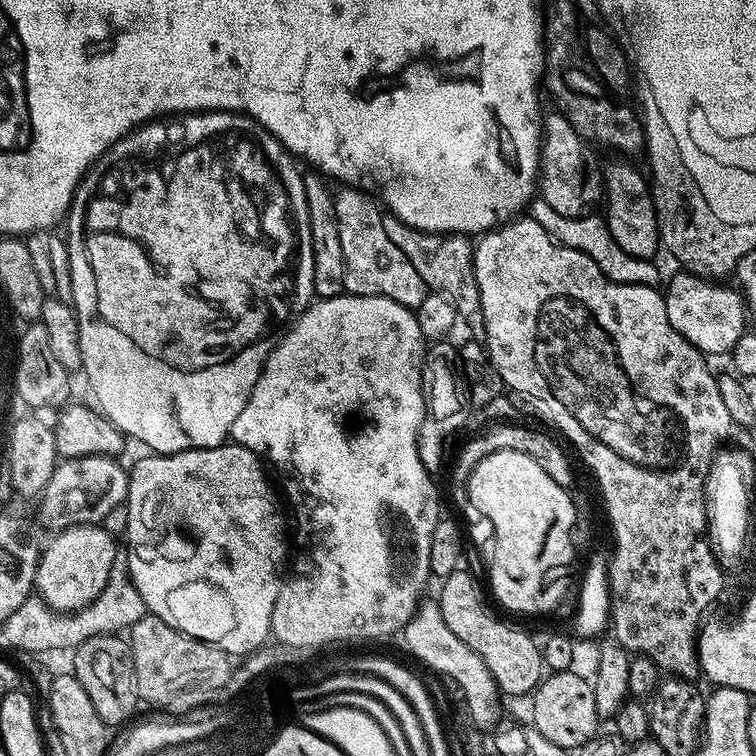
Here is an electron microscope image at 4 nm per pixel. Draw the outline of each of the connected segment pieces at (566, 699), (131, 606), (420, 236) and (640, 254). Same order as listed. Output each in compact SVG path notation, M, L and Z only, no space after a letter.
M549 671L531 693L531 700L532 724L537 734L556 748L578 750L601 731L602 719L595 705L594 690L590 682L572 671Z
M117 562L112 567L112 573L106 582L103 594L93 604L80 612L69 614L56 612L45 600L30 598L26 602L22 602L22 606L18 606L18 610L14 610L14 614L10 614L6 625L6 631L8 631L6 636L7 639L18 642L25 653L43 654L46 651L62 647L76 649L92 636L123 633L125 630L131 629L133 624L137 624L144 615L146 615L144 603L128 574L127 567L123 563Z
M385 214L382 218L382 226L386 226L386 234L410 258L414 270L422 274L422 282L428 285L433 293L447 296L455 306L459 319L464 320L472 327L476 338L484 335L484 319L480 309L480 295L478 294L478 282L474 278L474 266L472 265L473 241L467 235L459 232L423 232L418 228L411 228L403 224L399 218L391 214Z
M624 158L603 165L603 199L606 206L604 221L611 237L622 250L640 259L651 259L660 248L659 228L653 206L651 187L647 177L641 174Z

